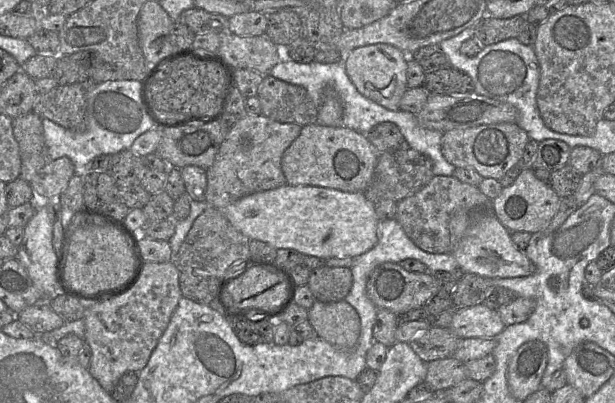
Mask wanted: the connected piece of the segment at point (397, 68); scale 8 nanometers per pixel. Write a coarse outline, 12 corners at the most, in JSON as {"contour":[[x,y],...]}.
{"contour":[[384,43],[346,53],[360,94],[399,110],[409,56]]}

